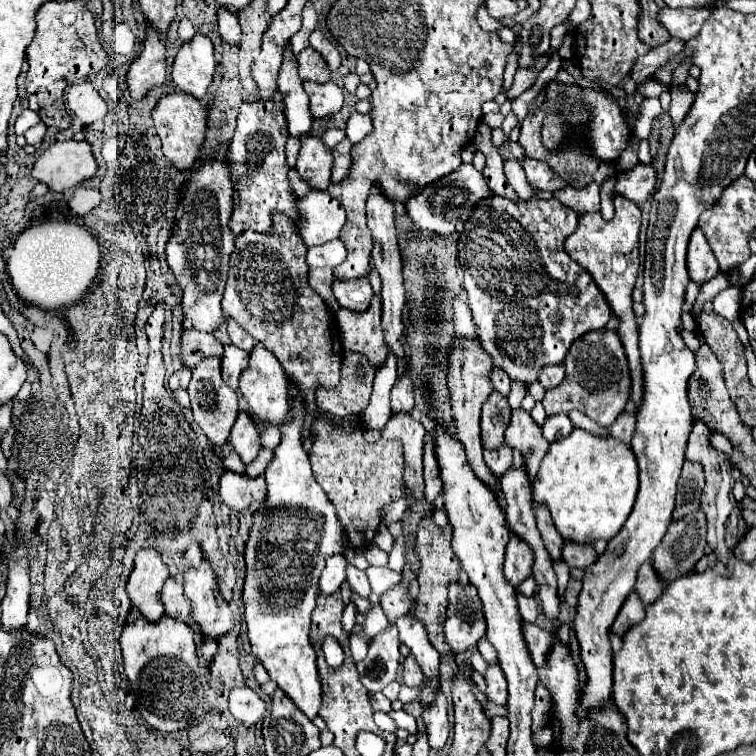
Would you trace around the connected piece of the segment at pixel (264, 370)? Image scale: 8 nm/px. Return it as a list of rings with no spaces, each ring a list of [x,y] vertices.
[[[257,342],[249,352],[249,364],[239,378],[239,392],[245,396],[249,412],[253,412],[257,418],[265,418],[273,424],[279,424],[279,420],[283,420],[289,408],[287,390],[287,376],[283,376],[279,360],[275,360],[275,356],[271,356],[271,352],[267,352],[267,348],[263,348],[263,344]]]

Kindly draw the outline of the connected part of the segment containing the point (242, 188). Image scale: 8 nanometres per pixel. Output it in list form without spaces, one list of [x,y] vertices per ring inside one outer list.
[[[279,92],[269,100],[241,104],[237,128],[227,152],[235,188],[231,216],[233,234],[241,234],[249,228],[255,232],[267,232],[267,228],[271,228],[271,212],[283,212],[289,218],[295,216],[295,196],[289,188],[289,168],[285,162],[287,138],[287,120],[283,116],[283,100],[279,100]]]

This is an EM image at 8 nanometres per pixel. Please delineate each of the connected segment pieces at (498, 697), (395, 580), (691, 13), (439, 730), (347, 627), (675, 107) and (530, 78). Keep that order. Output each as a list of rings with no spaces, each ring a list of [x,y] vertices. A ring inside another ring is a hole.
[[[487,664],[487,670],[483,676],[487,682],[487,698],[495,704],[505,706],[507,704],[507,680],[499,664]]]
[[[369,566],[367,570],[365,570],[365,574],[367,574],[367,578],[369,578],[369,584],[371,584],[371,590],[375,592],[375,594],[383,594],[383,592],[387,592],[389,588],[393,588],[395,584],[399,584],[399,572],[393,572],[393,570],[389,570],[389,568],[375,568],[375,566]]]
[[[659,8],[657,22],[661,22],[673,38],[679,40],[691,40],[691,36],[697,36],[701,24],[707,20],[711,12],[695,12],[695,10],[671,10],[671,8]]]
[[[439,692],[439,700],[435,700],[435,708],[423,710],[423,722],[427,726],[429,746],[441,750],[449,736],[449,716],[447,716],[447,700]]]
[[[350,601],[350,603],[344,609],[343,616],[342,616],[342,625],[345,632],[348,635],[352,634],[352,628],[355,625],[358,614],[359,612],[355,608],[355,605],[353,604],[353,602]]]
[[[687,86],[671,88],[671,110],[669,110],[669,114],[671,114],[675,126],[681,124],[681,120],[689,112],[693,100],[695,100],[695,94],[691,90],[687,90]]]
[[[551,54],[539,56],[539,58],[535,58],[535,62],[533,62],[531,66],[527,66],[527,68],[519,68],[519,70],[517,70],[513,84],[511,84],[511,88],[507,90],[507,100],[517,98],[519,94],[523,94],[527,88],[533,86],[537,74],[539,74],[539,72],[543,70],[543,66],[549,62],[549,56],[551,56]]]

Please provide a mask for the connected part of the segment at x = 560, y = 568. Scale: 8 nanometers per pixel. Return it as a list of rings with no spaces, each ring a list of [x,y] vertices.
[[[559,562],[559,564],[553,564],[555,568],[555,574],[557,574],[557,583],[558,583],[558,596],[561,597],[569,582],[569,568],[565,562]]]

